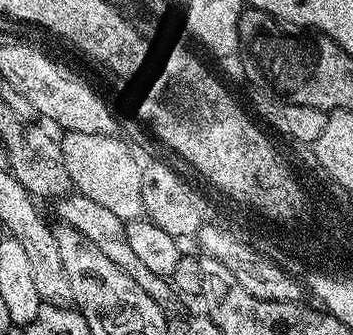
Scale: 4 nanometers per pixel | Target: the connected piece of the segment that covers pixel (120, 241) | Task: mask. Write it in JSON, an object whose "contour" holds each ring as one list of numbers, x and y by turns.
{"contour":[[70,193,56,200,55,207,57,207,58,217,61,218,60,222,64,226,83,233,83,237,87,237,87,241,96,245,110,261,115,261,115,265,119,265,119,269,123,269,123,273,127,273,127,277,135,280,139,289,143,289,143,293,147,293,147,297,151,297,162,309,168,308,168,303,175,299,175,292,170,280,166,276,151,273,151,269,146,269,139,262,139,257,131,250,131,245,127,245,126,220,115,217,115,213,103,209,103,205,91,201,91,197,80,193]]}

